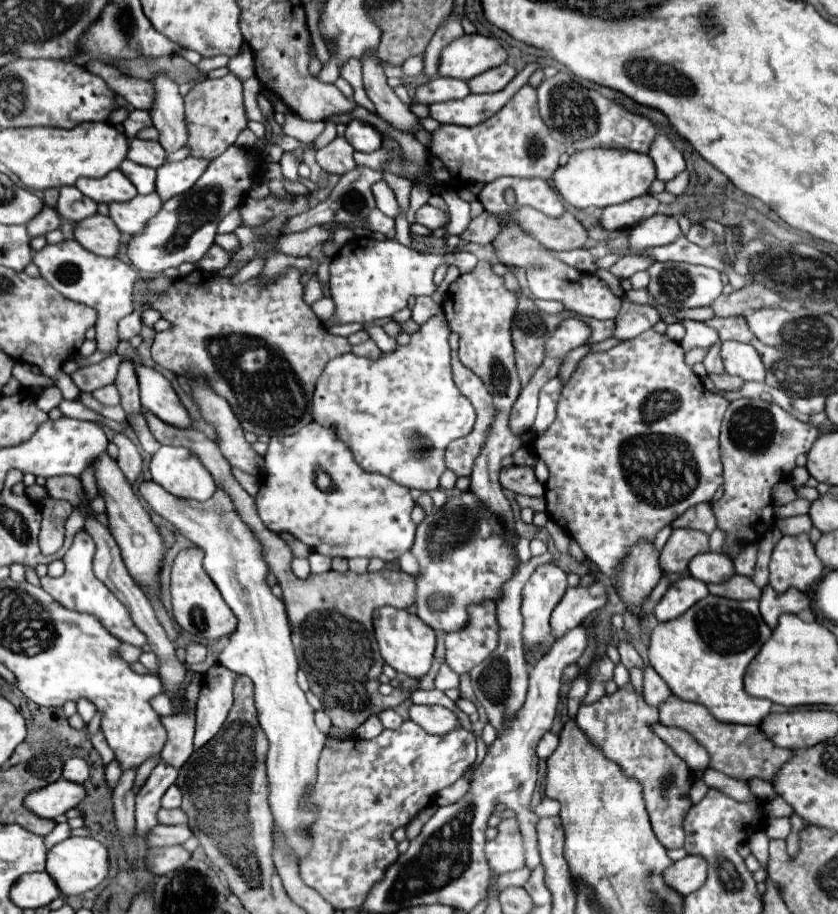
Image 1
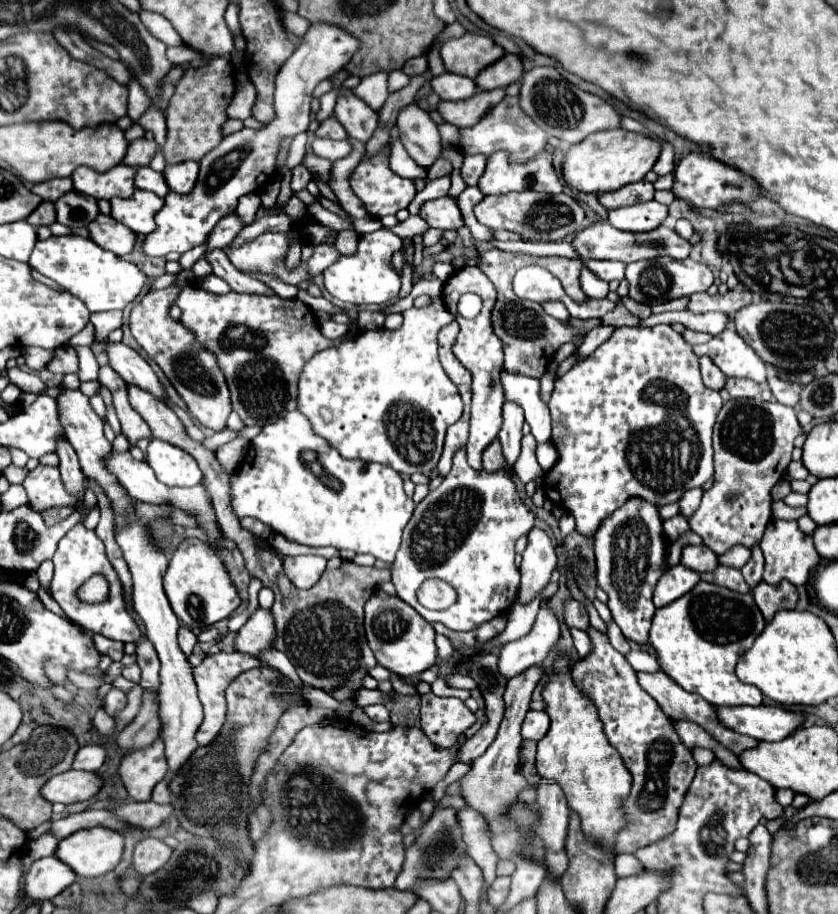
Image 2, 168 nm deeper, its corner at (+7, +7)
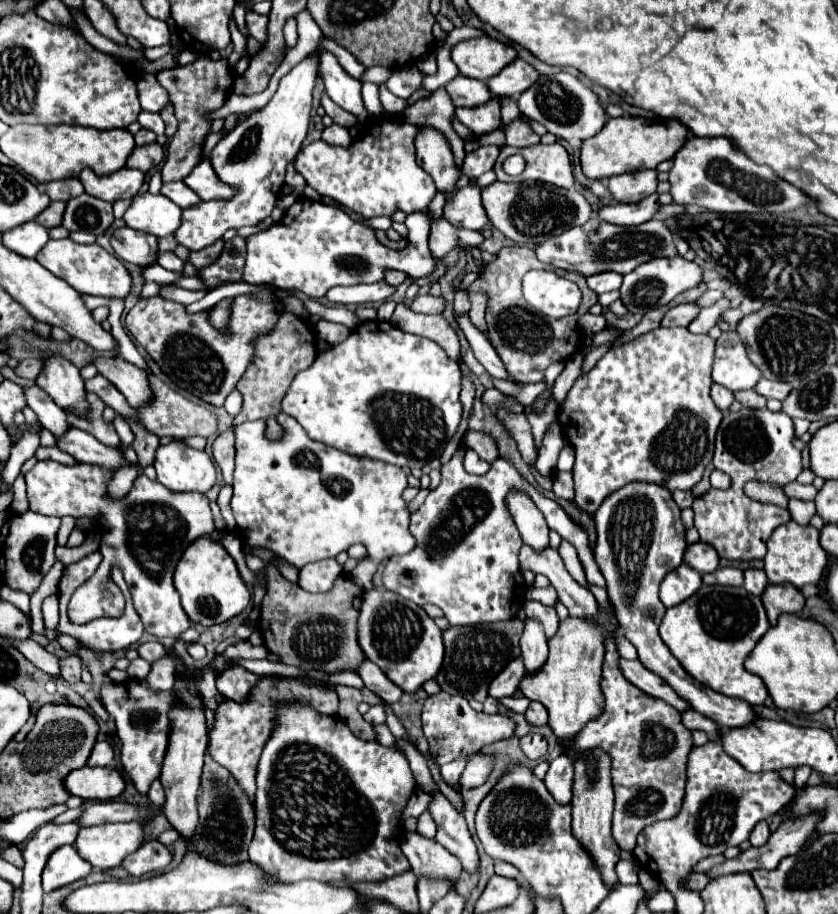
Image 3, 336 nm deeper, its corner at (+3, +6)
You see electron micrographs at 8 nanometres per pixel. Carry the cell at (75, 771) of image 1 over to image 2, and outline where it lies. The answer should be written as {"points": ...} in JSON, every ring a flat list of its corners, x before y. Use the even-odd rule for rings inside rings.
{"points":[[81,746,79,752,75,754,73,768,97,772,103,762,105,762,105,750,101,746]]}

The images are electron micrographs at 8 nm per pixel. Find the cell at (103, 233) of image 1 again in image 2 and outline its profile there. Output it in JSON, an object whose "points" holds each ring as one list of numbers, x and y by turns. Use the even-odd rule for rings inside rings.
{"points":[[99,214,97,220,93,224,89,224,89,232,91,232,91,238,101,248,105,248,117,256,129,254,137,242,137,234,131,228,127,228,125,224,117,222,111,216,105,216,105,214]]}

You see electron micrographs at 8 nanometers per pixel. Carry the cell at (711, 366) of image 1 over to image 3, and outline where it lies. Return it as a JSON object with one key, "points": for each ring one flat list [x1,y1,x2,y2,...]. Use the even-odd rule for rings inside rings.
{"points":[[713,383,711,385,711,397,715,401,715,405,721,409,721,411,727,411,729,405,733,403,733,393,725,387,721,387,719,383]]}

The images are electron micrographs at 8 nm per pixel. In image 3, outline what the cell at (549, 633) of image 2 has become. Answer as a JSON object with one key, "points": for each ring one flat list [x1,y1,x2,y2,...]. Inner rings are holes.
{"points":[[517,657,513,659,513,663,509,663,505,667,505,671,501,671,501,675,497,675,491,685,489,685,489,695,495,699,501,697,513,697,513,693,519,689,521,677,525,675,523,671,523,659]]}

